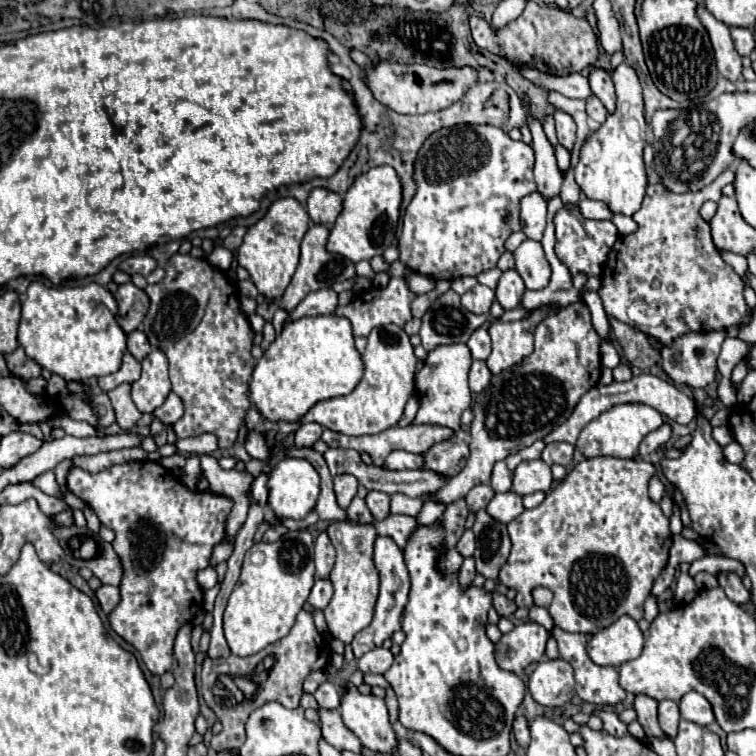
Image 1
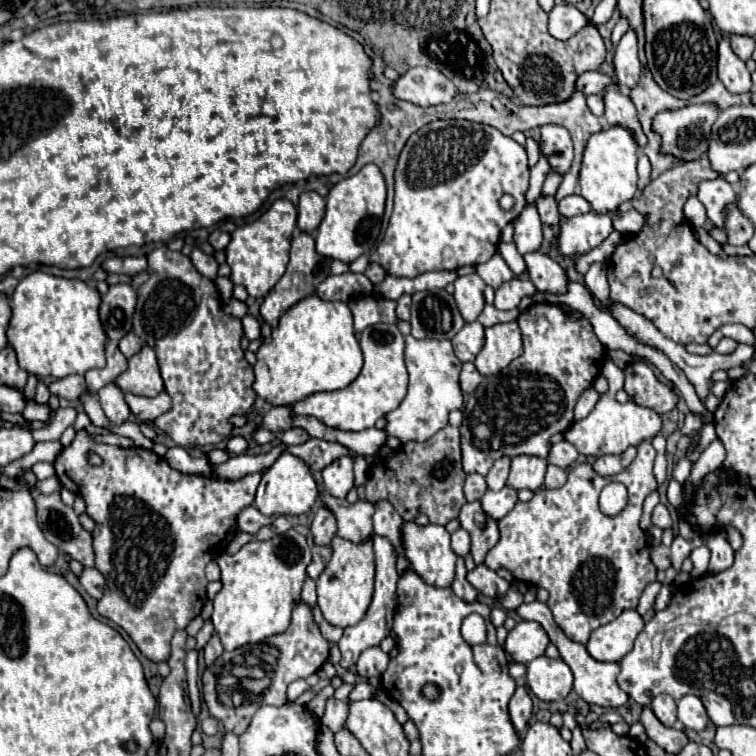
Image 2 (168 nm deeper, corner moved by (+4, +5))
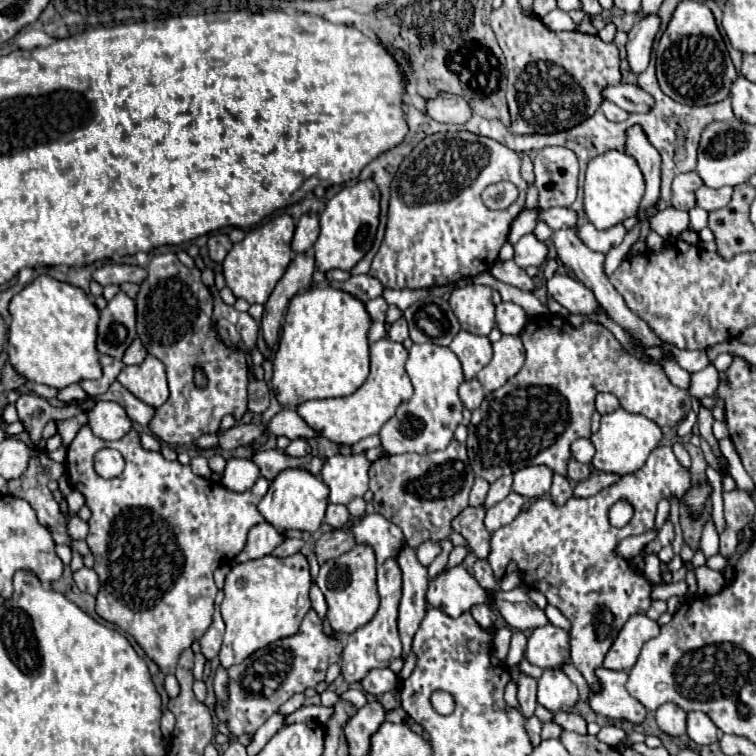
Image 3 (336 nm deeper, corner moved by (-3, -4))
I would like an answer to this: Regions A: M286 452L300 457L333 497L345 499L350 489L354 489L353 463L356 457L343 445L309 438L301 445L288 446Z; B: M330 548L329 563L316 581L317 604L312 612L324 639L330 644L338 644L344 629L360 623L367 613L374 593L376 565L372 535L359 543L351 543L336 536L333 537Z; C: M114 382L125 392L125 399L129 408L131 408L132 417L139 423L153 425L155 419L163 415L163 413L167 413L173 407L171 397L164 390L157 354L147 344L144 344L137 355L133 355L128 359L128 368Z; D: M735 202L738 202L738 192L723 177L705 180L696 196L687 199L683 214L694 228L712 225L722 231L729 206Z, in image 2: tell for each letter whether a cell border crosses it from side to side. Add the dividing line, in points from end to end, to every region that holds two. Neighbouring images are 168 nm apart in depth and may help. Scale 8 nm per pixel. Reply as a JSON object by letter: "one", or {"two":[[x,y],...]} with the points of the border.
{"A":{"two":[[351,455],[337,457],[318,476]]},"B":{"two":[[317,605],[321,614],[331,624],[343,629]]},"C":{"two":[[164,390],[150,397],[125,392]]},"D":{"two":[[696,195],[704,207],[709,224]]}}

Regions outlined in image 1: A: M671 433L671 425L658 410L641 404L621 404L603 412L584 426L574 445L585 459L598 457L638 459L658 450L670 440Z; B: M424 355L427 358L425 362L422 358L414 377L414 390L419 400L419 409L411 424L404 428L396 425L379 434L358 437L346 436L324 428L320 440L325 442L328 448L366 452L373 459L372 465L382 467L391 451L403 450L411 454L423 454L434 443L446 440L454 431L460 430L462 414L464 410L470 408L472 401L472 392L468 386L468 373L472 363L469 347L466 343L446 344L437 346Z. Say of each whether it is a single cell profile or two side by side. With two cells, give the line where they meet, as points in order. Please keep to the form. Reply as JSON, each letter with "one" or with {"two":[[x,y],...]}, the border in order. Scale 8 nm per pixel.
{"A":{"two":[[665,420],[640,442],[637,449],[639,457]]},"B":{"two":[[411,423],[441,425],[454,430]]}}

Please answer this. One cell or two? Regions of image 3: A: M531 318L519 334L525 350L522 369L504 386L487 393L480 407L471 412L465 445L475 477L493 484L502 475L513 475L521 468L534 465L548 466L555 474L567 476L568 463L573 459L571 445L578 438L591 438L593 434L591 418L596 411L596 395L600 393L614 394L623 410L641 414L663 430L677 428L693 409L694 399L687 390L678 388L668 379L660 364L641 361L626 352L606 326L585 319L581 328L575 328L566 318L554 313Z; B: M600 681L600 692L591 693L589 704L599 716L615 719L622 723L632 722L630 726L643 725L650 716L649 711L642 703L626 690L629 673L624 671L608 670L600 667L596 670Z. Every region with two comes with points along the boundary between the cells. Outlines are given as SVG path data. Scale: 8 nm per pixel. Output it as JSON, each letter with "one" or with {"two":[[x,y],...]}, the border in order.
{"A":"one","B":"one"}

